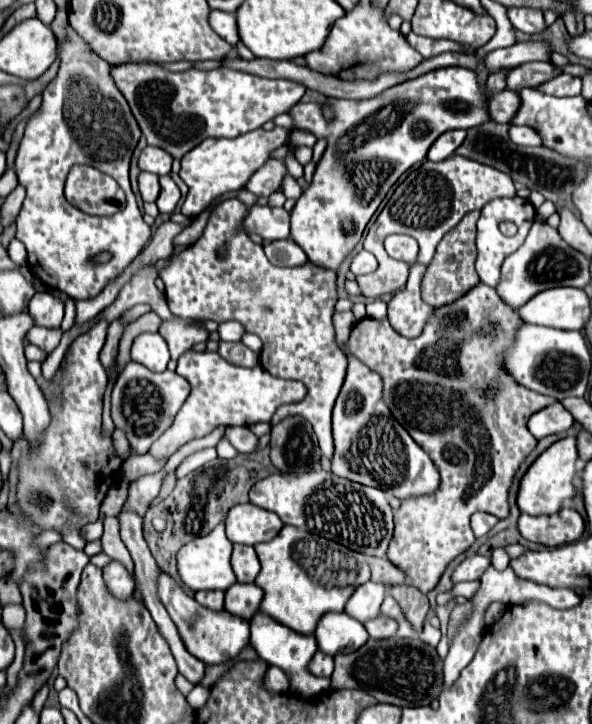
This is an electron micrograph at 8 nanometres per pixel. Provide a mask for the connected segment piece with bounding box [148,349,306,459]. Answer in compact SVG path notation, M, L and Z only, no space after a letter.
M192 349L186 351L178 359L176 373L188 379L192 391L184 401L180 413L176 415L174 423L170 425L170 429L156 443L152 443L152 449L148 453L156 459L168 459L184 443L204 437L220 425L234 427L234 425L268 423L280 405L298 402L306 395L306 387L301 381L276 379L260 365L254 369L238 367L224 361L218 353L210 353L210 351L202 351L202 353Z

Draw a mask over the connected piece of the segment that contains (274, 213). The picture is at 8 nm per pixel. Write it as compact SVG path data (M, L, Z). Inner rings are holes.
M252 205L242 221L246 233L256 233L264 241L278 241L290 237L290 215L284 209L268 205Z

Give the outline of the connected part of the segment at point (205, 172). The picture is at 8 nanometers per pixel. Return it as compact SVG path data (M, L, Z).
M274 127L272 131L266 129L256 129L256 131L248 131L242 137L234 137L234 139L204 139L200 145L196 145L192 151L188 151L182 157L182 169L180 169L180 177L182 181L188 185L188 195L182 203L182 213L186 217L196 217L200 211L204 211L208 207L208 203L226 193L226 191L236 191L242 189L246 185L246 181L254 175L254 171L258 171L266 159L270 157L270 153L286 143L286 135L288 129L284 127Z

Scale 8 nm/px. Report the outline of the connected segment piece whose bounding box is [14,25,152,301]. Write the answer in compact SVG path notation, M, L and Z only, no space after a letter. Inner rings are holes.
M70 25L64 45L58 45L58 57L60 57L58 75L44 89L42 111L28 121L16 155L14 171L18 175L18 183L24 185L26 189L26 199L16 219L18 227L16 237L24 243L28 251L26 263L28 269L32 269L34 277L38 277L48 289L60 289L70 299L82 301L96 297L96 293L100 293L100 289L104 289L108 281L120 277L120 273L136 259L136 253L140 253L140 249L150 241L152 229L144 223L128 181L130 157L142 133L138 129L134 115L130 113L124 95L118 91L118 87L112 81L110 75L112 67L104 59L100 59L92 49L88 49L88 45L80 41L80 35L76 35L76 31ZM72 165L90 165L114 177L116 183L126 193L126 207L120 213L114 213L112 217L92 217L72 207L64 196L66 175ZM100 253L110 253L112 255L110 263L90 263Z

